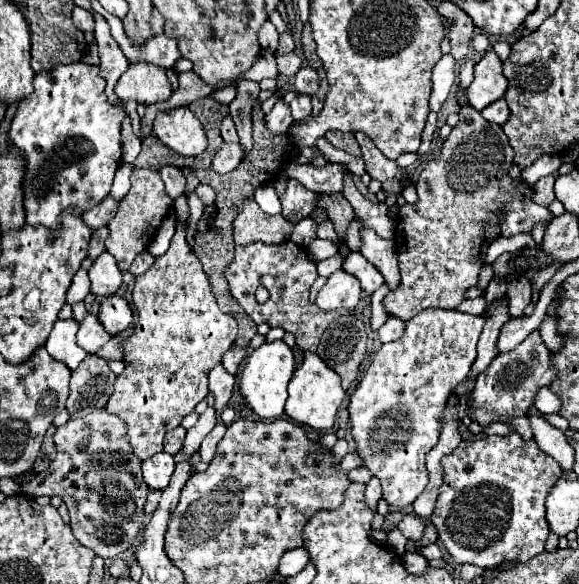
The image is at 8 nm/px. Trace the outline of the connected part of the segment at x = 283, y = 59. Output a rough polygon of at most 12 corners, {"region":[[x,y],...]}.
{"region":[[296,52],[278,54],[278,70],[284,78],[302,68]]}

